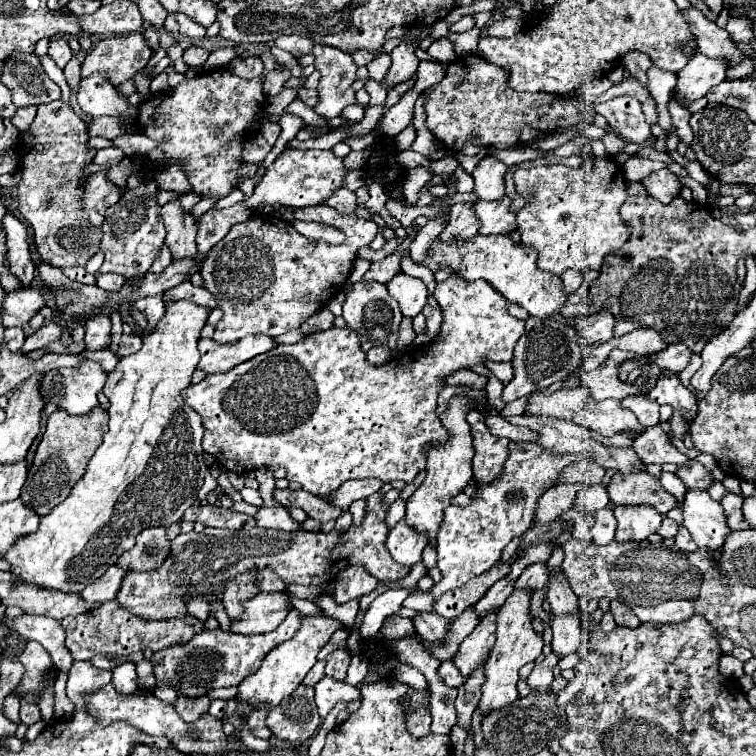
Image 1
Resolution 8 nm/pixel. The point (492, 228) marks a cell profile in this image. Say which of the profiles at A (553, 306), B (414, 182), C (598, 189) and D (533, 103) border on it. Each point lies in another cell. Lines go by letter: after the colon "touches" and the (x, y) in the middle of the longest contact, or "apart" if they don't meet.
A: touches (493, 234)
B: apart
C: touches (516, 220)
D: apart

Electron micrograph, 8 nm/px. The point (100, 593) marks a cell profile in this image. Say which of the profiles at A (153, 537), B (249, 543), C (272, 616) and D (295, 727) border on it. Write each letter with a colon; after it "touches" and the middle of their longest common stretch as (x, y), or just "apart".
A: touches (119, 567)
B: touches (120, 584)
C: apart
D: apart

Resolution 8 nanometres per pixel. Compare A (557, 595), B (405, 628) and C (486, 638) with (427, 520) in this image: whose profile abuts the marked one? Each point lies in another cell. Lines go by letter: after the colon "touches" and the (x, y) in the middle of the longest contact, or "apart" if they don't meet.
A: apart
B: apart
C: apart

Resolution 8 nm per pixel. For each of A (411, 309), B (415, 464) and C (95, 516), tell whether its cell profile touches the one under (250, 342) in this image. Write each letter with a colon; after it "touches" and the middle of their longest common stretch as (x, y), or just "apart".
A: apart
B: touches (243, 362)
C: touches (198, 352)

